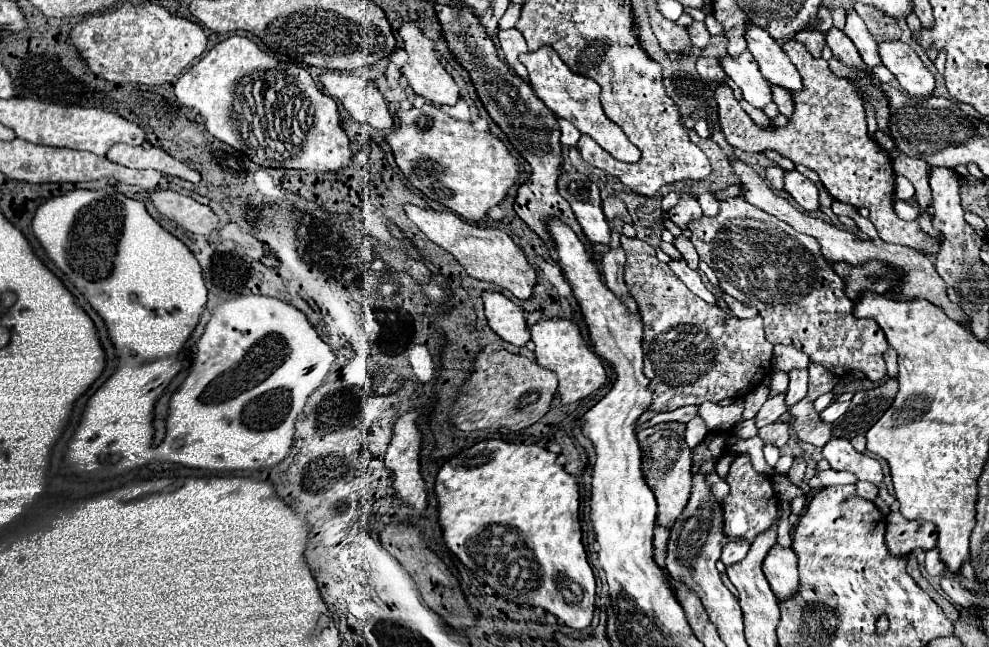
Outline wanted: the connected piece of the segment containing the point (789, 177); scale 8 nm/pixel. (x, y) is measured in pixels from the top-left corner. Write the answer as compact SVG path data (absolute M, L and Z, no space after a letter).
M798 170L784 172L784 190L804 208L804 210L816 210L818 204L818 188L804 178Z

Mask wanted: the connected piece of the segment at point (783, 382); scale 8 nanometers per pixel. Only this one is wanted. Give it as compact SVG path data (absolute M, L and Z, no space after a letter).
M774 370L770 374L770 392L772 394L782 394L782 392L786 392L786 388L788 388L788 374L780 372L780 370Z

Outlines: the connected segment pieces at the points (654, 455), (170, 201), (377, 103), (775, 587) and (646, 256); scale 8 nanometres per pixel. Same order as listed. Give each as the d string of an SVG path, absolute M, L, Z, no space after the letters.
M678 422L658 424L638 432L638 442L642 450L642 472L646 484L650 486L658 502L658 524L666 530L674 526L678 514L682 514L682 510L686 508L692 490L692 450L684 440L684 432L686 432L686 424L678 424Z
M156 190L150 196L156 210L174 220L178 226L194 232L194 234L210 234L218 228L218 216L210 206L196 202L190 196L182 196L172 190Z
M324 72L320 80L326 92L340 100L354 120L370 124L376 130L392 130L394 118L388 112L384 96L378 92L372 80L346 72Z
M776 544L768 552L762 570L778 600L786 600L798 592L798 558L792 548L782 548L780 544Z
M622 236L620 244L626 252L624 282L640 306L640 316L644 324L644 338L642 338L644 372L646 376L652 376L650 390L654 396L650 410L668 412L682 408L686 404L702 404L706 400L718 404L726 398L740 398L756 390L764 382L764 378L772 372L772 350L774 350L774 346L766 340L762 318L754 316L742 320L736 318L732 312L722 310L718 304L710 306L708 302L702 302L702 298L698 298L686 286L682 286L682 282L676 278L676 274L670 270L668 264L658 262L656 250L644 240Z

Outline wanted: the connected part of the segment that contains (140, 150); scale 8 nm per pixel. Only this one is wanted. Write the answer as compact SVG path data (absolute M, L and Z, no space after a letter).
M144 142L142 146L114 144L114 148L106 152L106 158L126 168L154 168L188 182L200 182L200 174L196 170L188 168L184 162L166 154L158 146L152 146L150 142Z

